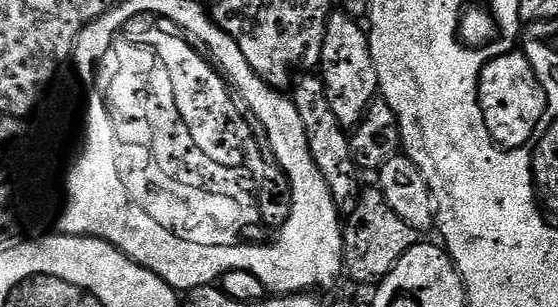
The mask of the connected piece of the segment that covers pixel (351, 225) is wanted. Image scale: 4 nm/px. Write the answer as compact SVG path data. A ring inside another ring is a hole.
M371 189L363 190L353 204L350 216L345 216L342 229L342 261L345 274L350 274L354 283L370 283L377 285L381 283L387 273L408 253L408 249L416 242L416 232L409 227L388 205L381 191ZM354 211L354 212L353 212Z

